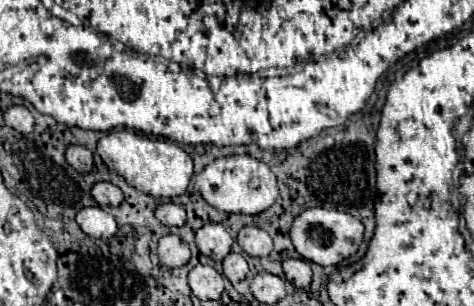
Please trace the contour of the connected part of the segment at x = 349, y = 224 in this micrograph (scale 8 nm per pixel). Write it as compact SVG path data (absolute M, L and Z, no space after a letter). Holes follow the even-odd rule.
M307 208L293 220L289 236L301 258L321 266L331 266L343 262L345 258L357 252L363 238L363 224L355 216L349 216L347 212L337 212L327 208ZM317 228L319 228L319 236L317 236Z

